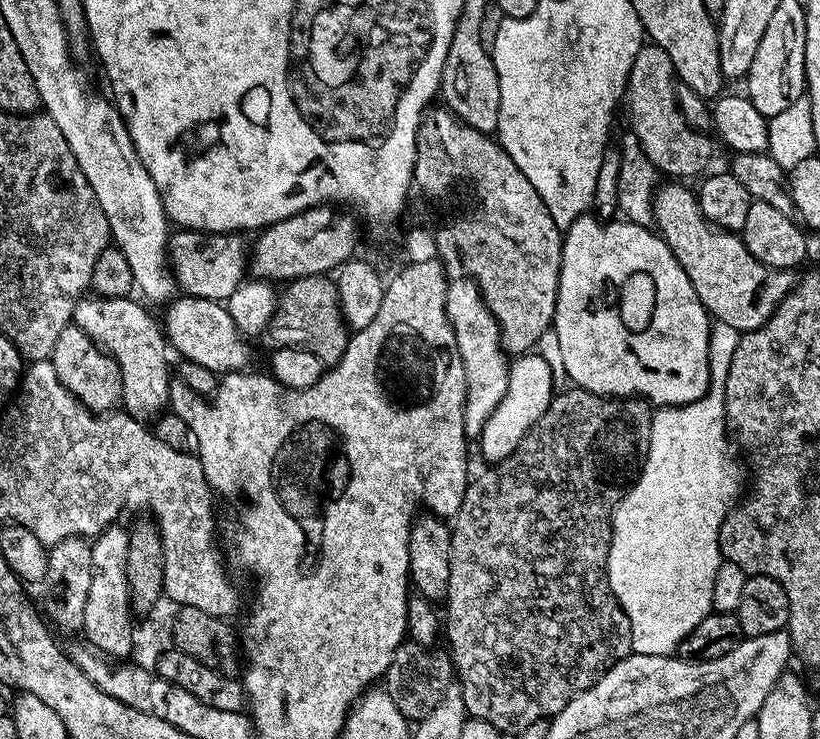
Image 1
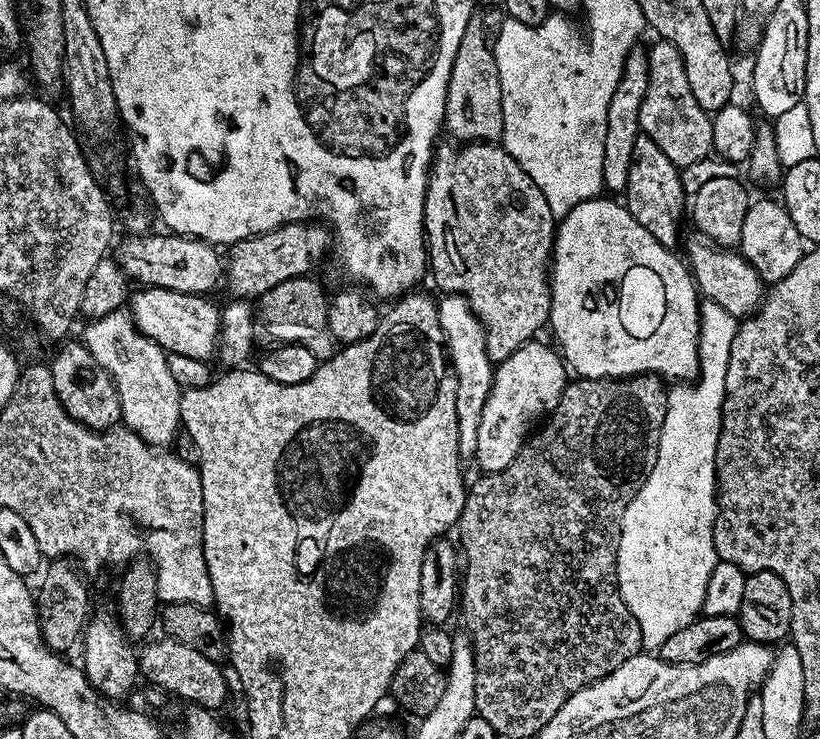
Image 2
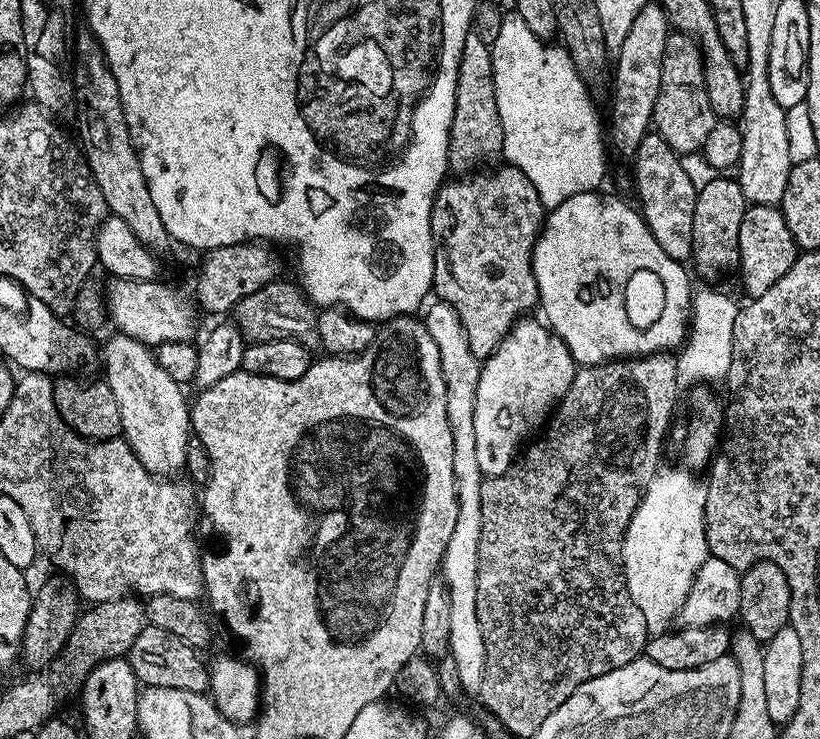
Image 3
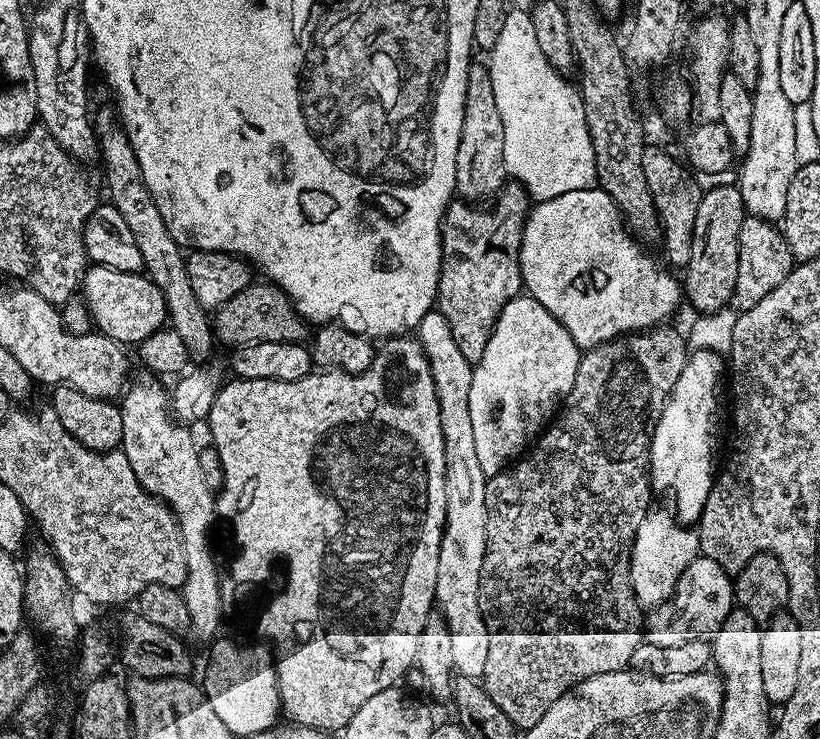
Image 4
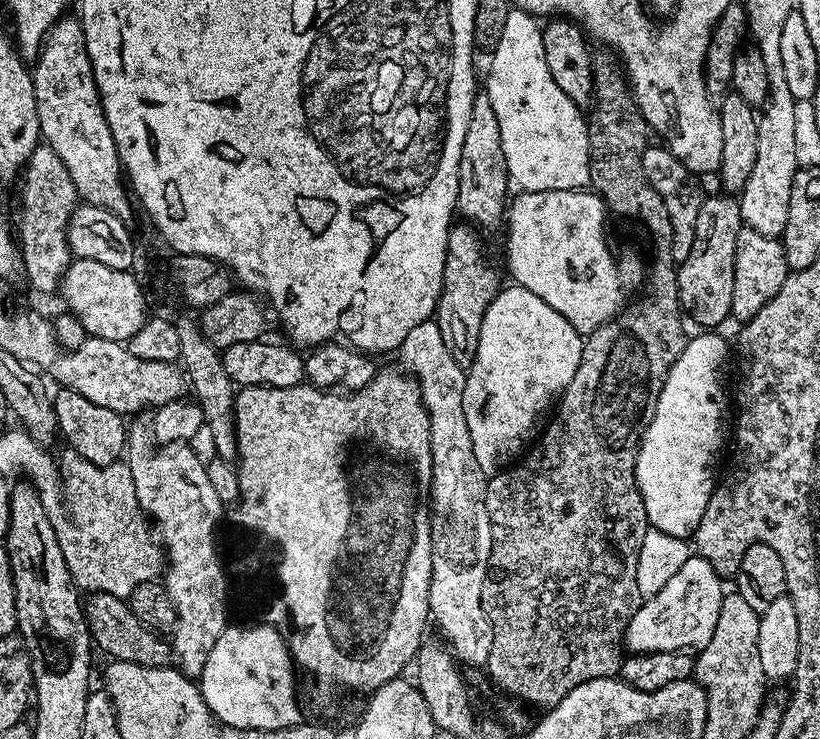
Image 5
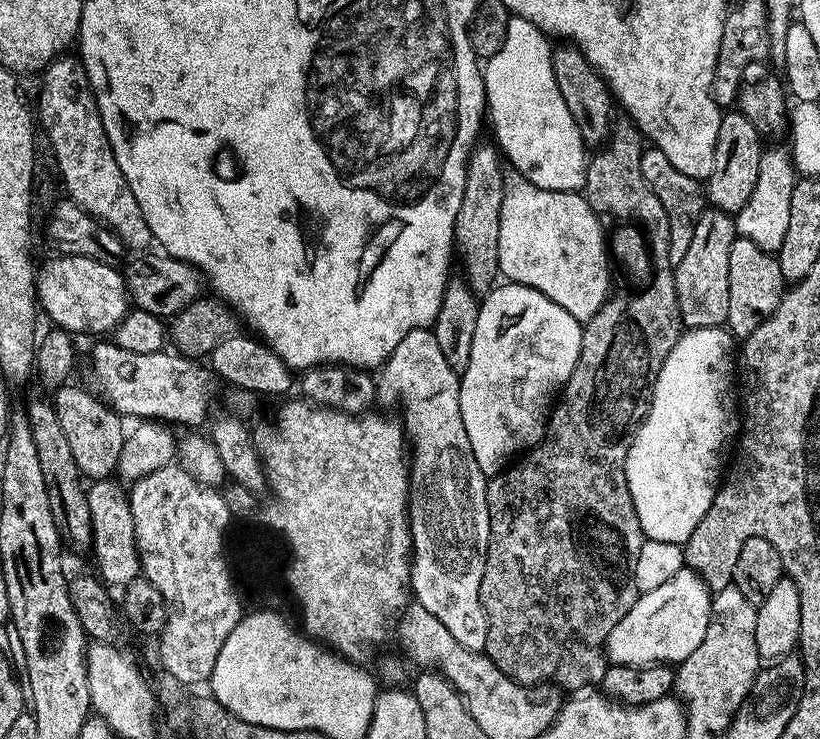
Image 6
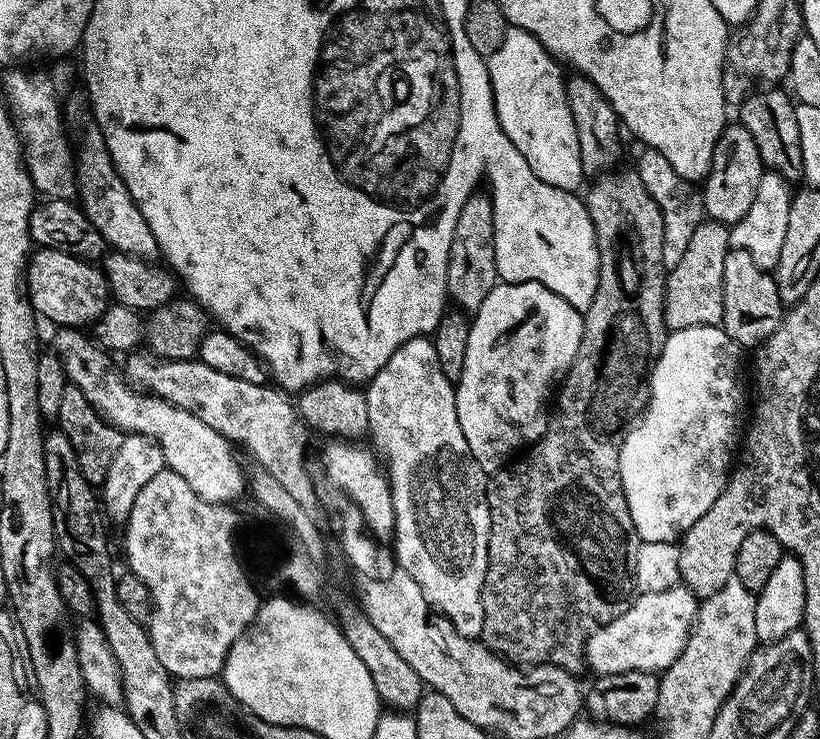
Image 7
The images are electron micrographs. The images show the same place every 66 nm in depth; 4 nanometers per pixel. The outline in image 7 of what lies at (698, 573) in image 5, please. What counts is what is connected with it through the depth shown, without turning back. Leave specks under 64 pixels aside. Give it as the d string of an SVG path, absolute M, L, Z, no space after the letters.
M683 586L637 595L631 606L621 616L614 618L614 622L604 624L592 633L588 645L584 647L587 667L592 667L597 677L623 672L663 673L689 643L697 607L698 598Z

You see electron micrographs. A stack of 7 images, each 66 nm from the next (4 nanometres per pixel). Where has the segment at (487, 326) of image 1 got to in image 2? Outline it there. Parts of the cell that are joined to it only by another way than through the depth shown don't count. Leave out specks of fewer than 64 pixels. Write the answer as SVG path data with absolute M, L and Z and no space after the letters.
M444 294L439 297L436 313L444 331L446 355L450 371L456 375L456 409L458 410L458 450L461 457L475 457L478 446L478 422L482 422L482 406L492 389L494 365L486 354L484 328L470 310L466 298Z

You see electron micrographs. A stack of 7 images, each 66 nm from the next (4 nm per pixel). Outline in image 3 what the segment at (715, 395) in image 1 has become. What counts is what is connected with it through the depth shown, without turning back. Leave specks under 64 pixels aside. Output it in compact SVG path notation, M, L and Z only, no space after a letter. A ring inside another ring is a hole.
M693 287L688 334L678 356L685 377L720 381L727 377L734 350L734 318L738 318L740 309L739 303L735 304L726 293L719 292L716 288ZM661 467L656 477L648 483L647 490L640 500L638 510L632 515L630 526L624 535L624 578L628 593L638 610L642 610L642 618L646 618L649 633L659 634L669 631L671 620L680 615L682 602L692 589L696 572L706 562L710 555L704 529L704 489L705 485L695 480L693 473L687 467Z

